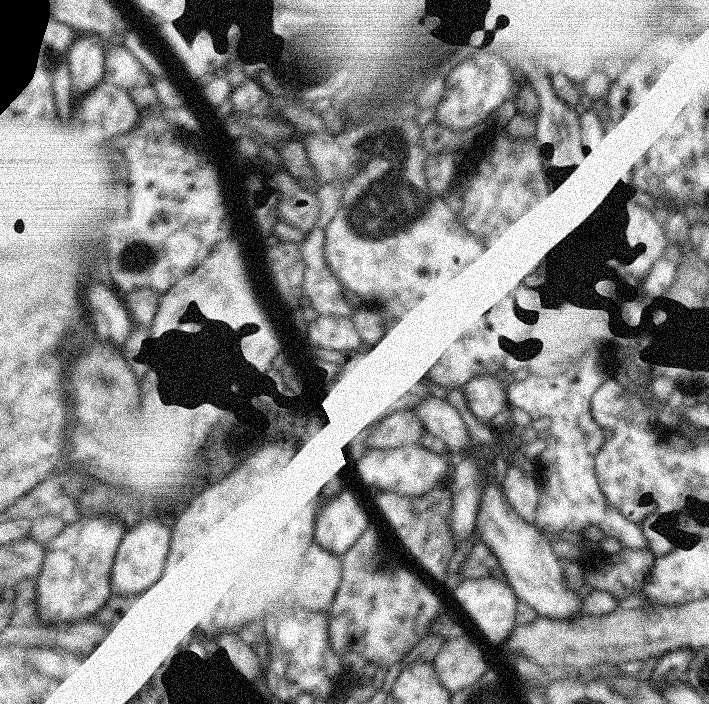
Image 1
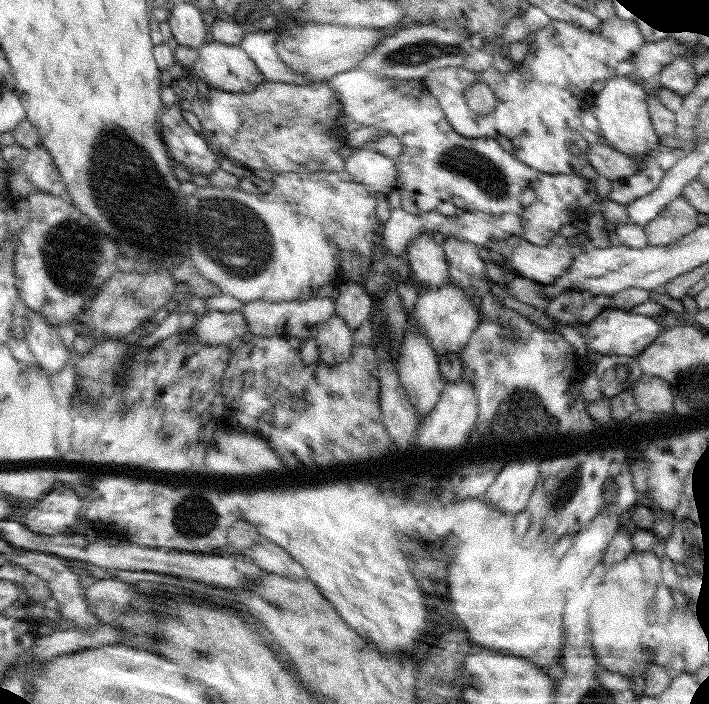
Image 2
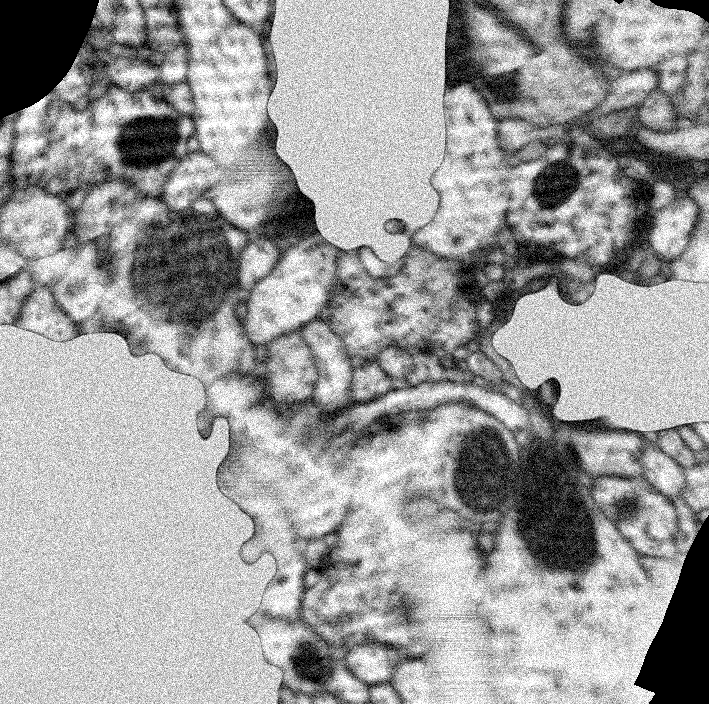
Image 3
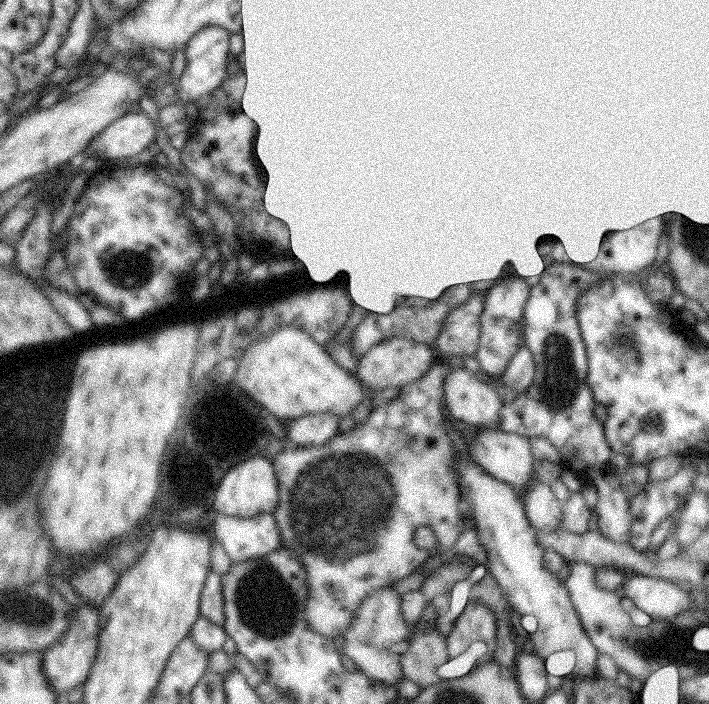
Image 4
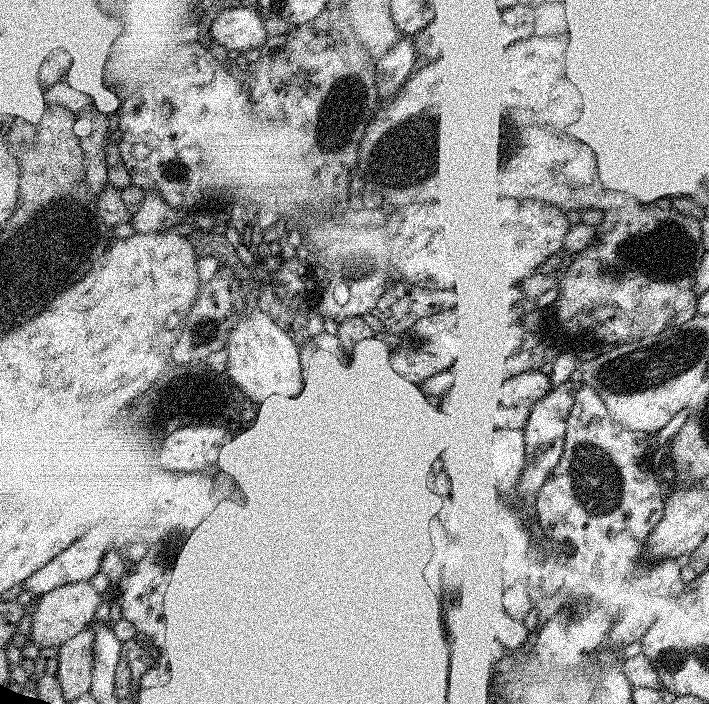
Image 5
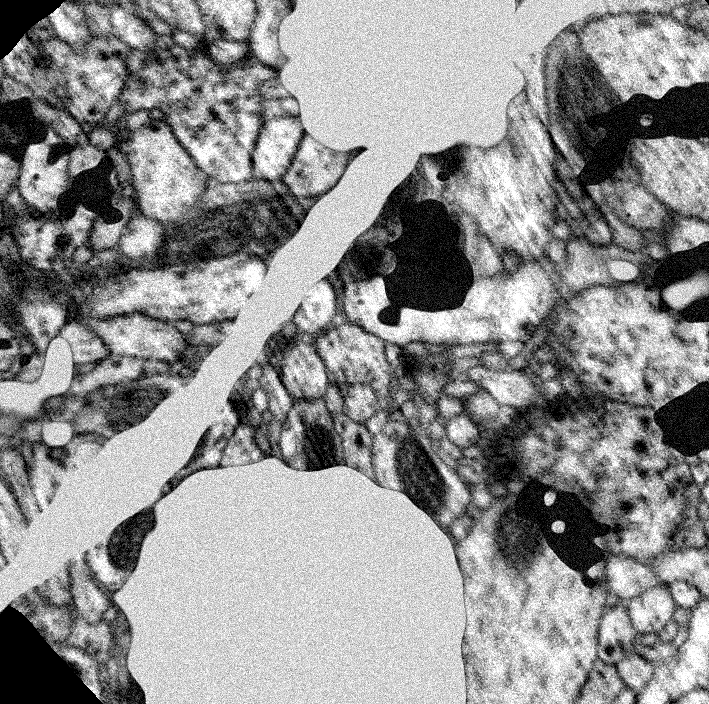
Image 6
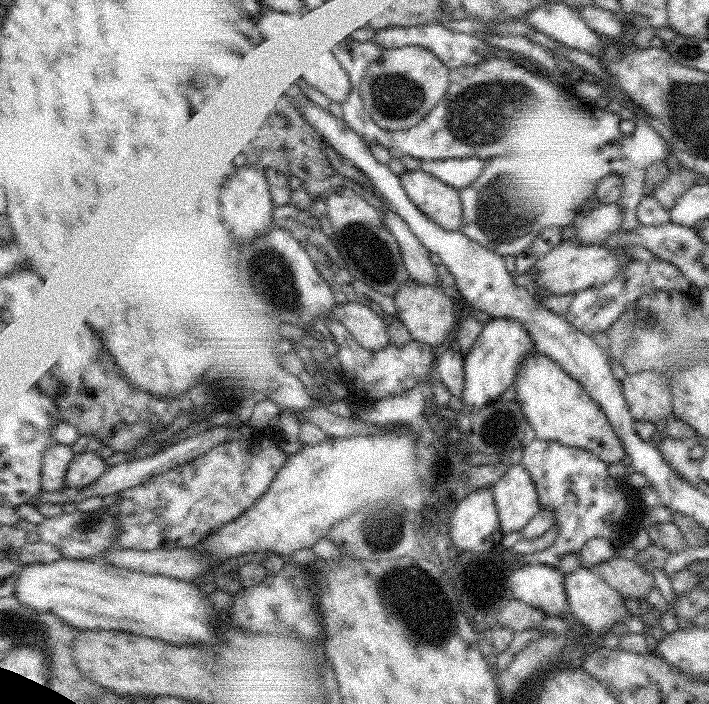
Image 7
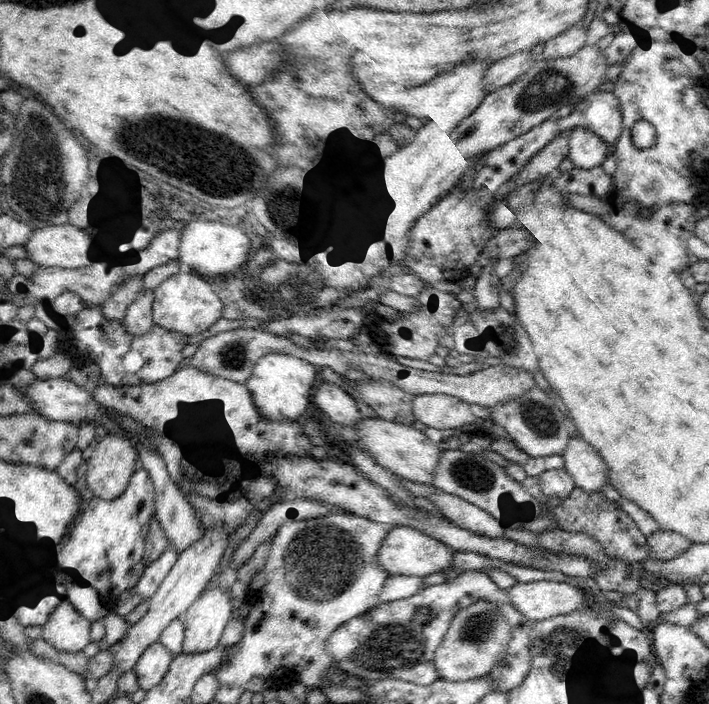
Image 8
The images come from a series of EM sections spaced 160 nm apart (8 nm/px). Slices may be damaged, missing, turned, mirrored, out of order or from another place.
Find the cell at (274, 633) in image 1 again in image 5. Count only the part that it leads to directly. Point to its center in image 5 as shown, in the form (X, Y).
(152, 593)

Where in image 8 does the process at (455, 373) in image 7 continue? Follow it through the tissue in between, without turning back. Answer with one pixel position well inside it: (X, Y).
(334, 402)

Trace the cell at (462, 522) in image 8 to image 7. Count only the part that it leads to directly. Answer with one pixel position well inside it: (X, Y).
(415, 253)

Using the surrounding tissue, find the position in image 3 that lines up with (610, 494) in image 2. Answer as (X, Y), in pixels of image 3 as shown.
(122, 95)

